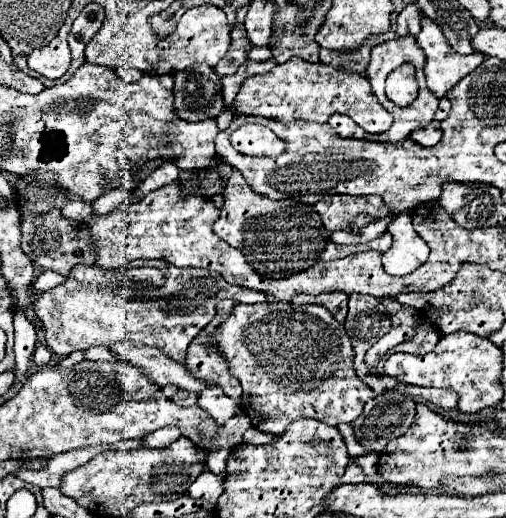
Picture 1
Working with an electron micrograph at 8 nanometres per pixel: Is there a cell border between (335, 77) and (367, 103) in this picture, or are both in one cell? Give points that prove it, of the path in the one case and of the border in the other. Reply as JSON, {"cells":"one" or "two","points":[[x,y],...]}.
{"cells":"one","points":[[355,84]]}

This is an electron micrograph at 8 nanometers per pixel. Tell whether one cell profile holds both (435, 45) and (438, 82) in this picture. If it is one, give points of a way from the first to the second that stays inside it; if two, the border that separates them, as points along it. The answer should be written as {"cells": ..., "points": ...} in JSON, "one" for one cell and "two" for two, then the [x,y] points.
{"cells":"one","points":[[443,64]]}

